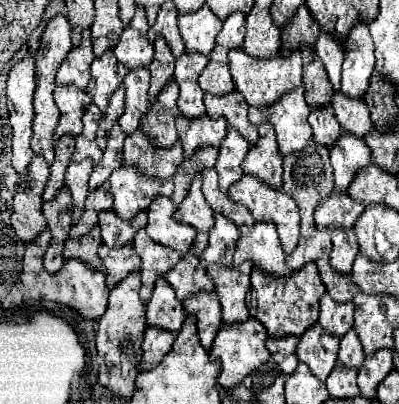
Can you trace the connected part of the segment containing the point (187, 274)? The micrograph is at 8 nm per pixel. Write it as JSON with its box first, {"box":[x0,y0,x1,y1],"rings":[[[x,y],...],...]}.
{"box":[165,234,213,302],"rings":[[[197,234],[189,254],[183,256],[177,262],[175,270],[171,270],[171,274],[167,274],[165,278],[175,290],[179,302],[183,302],[185,298],[197,292],[213,290],[211,278],[207,278],[207,270],[201,266],[201,260],[199,260],[199,254],[205,250],[205,246],[207,246],[207,234]]]}

